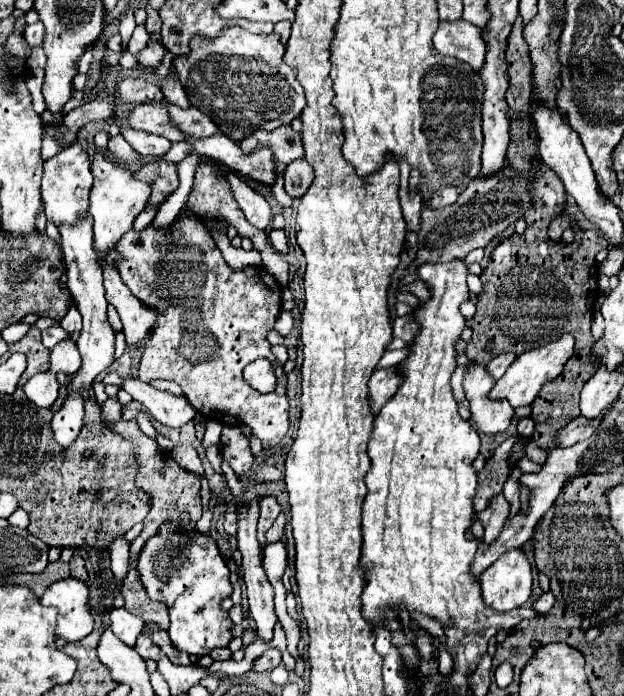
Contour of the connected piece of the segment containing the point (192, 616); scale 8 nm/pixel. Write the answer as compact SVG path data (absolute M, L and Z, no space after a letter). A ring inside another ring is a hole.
M164 522L158 528L158 534L140 550L136 570L146 592L158 590L158 600L168 606L168 634L176 650L204 656L214 648L226 648L230 644L234 638L230 634L232 620L228 612L222 610L222 600L232 594L232 584L228 580L228 566L210 534L194 530L188 538L188 532L174 522ZM162 574L166 574L166 578L160 578Z

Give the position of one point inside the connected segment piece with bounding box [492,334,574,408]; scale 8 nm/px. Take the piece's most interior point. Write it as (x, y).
(520, 385)

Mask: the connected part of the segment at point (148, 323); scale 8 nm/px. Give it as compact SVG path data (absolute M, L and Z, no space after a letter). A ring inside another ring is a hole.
M108 256L100 258L100 266L104 270L106 298L118 310L120 320L124 324L126 344L130 350L138 350L156 320L156 312L144 310L144 306L130 294L130 290L122 284L118 270L114 266L110 266Z

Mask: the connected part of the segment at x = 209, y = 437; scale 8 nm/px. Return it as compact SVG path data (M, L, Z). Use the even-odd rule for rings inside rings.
M208 420L208 424L206 424L206 434L204 434L204 438L202 438L202 448L204 448L204 450L208 450L210 446L214 446L214 444L220 442L220 430L222 430L222 426L220 426L218 422Z

